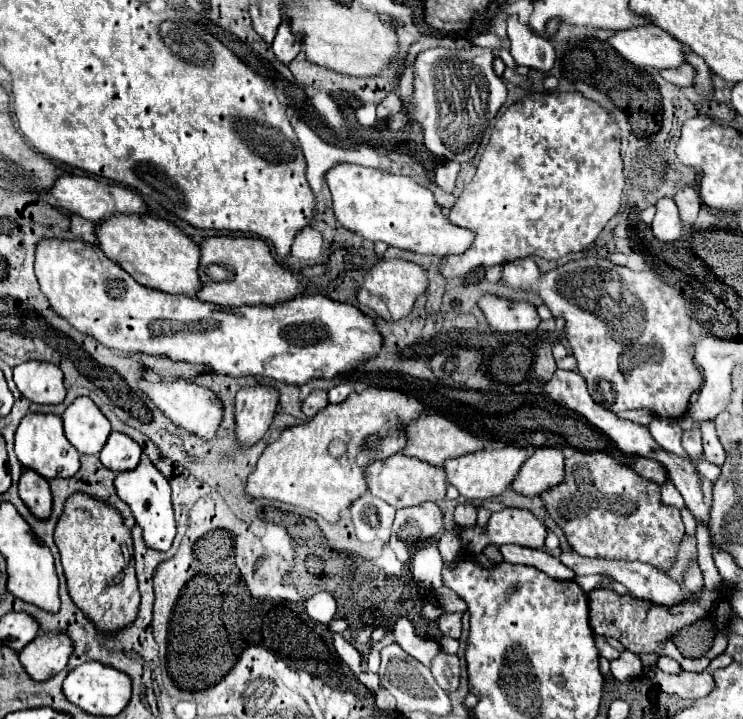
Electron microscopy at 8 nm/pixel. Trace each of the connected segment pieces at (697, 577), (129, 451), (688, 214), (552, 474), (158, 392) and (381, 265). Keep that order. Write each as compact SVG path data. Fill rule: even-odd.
M692 560L690 562L690 566L686 568L686 572L684 572L684 576L682 576L682 586L686 588L686 590L700 590L704 584L702 584L702 572L700 572L700 566L698 566L698 562L696 560Z
M112 432L104 450L100 452L100 462L112 472L134 470L140 462L142 448L126 434Z
M686 186L686 188L676 192L674 202L676 202L678 210L680 210L682 224L686 224L686 226L694 224L696 216L698 216L698 210L700 210L700 196L698 196L698 192L692 190L690 186Z
M536 448L522 464L510 488L524 496L540 496L564 478L564 456L558 448Z
M148 380L140 382L144 386L144 392L150 396L150 400L180 428L198 434L200 438L210 440L222 420L222 404L220 400L216 400L214 392L208 392L208 388L196 386L190 380L172 380L172 382L160 382L160 384L152 384Z
M378 260L364 276L364 282L360 286L360 290L356 292L356 298L360 304L372 308L380 318L396 322L400 318L404 318L412 306L414 300L424 294L428 286L426 274L424 270L414 264L414 262L406 262L406 260Z

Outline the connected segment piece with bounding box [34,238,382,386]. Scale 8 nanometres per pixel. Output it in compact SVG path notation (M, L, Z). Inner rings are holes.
M52 238L52 240L42 240L36 248L36 278L40 282L40 290L44 292L44 296L50 300L50 306L54 308L56 314L60 314L62 318L66 318L76 330L96 338L100 344L104 344L106 348L112 348L112 350L120 350L120 352L142 352L142 354L154 354L154 356L166 356L170 360L178 360L178 362L192 362L192 364L204 364L204 366L210 366L212 372L216 374L226 374L226 376L262 376L262 378L272 378L276 382L286 382L286 384L306 384L308 380L312 378L326 378L326 380L332 380L334 376L342 374L342 372L348 372L352 368L356 368L358 364L362 364L364 360L372 358L380 348L382 348L382 336L380 332L376 330L374 326L374 320L366 314L362 314L358 308L354 308L352 304L340 304L340 302L334 302L322 294L314 294L314 296L296 296L292 300L286 300L286 302L278 302L274 306L240 306L236 310L232 308L220 308L216 304L208 304L208 302L202 302L198 298L190 298L190 296L182 296L182 294L166 294L166 292L160 292L160 290L152 290L152 288L146 288L142 284L138 284L126 270L122 270L116 262L108 260L94 244L86 244L82 240L58 240L58 238Z

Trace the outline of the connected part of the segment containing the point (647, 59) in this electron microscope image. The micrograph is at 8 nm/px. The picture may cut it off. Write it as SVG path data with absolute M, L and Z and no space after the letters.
M640 26L618 30L608 38L608 44L630 64L638 68L678 68L684 64L680 42L656 26Z

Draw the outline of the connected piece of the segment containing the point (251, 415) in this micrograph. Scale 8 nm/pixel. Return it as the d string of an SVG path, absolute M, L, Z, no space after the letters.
M270 386L242 388L236 394L236 444L242 448L254 446L264 438L278 406L278 392Z

